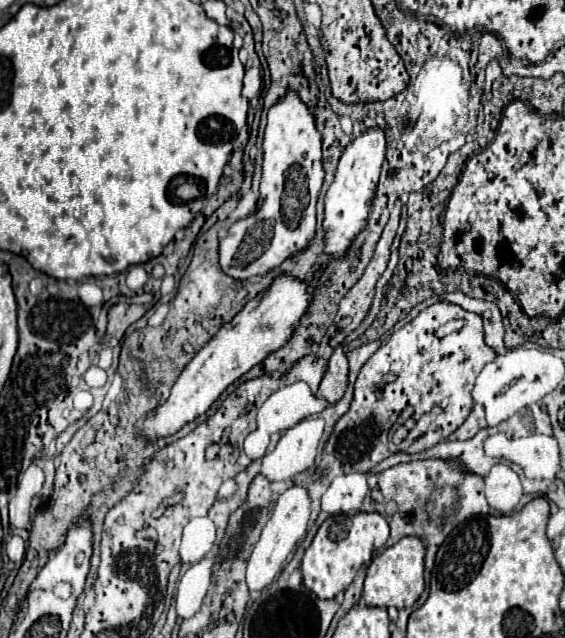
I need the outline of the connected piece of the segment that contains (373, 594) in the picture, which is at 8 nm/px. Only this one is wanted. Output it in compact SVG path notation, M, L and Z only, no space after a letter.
M402 537L396 545L384 549L368 567L362 599L368 607L412 607L424 591L424 553L420 537Z

